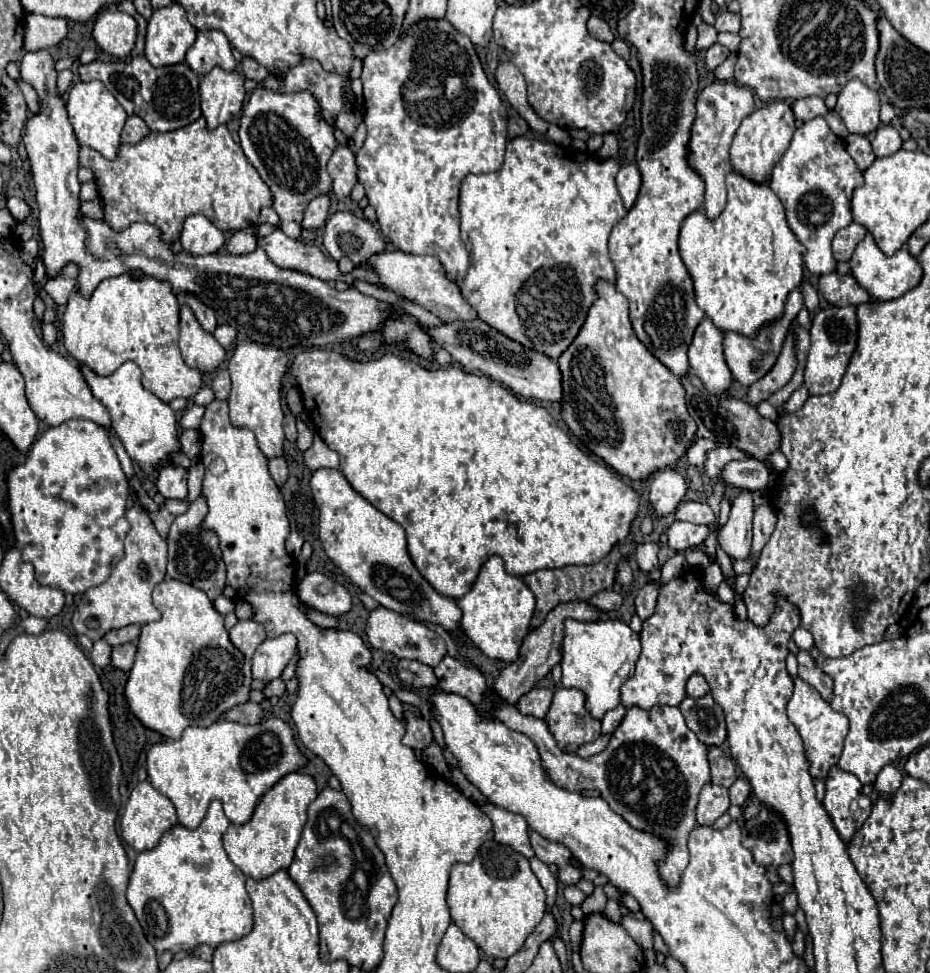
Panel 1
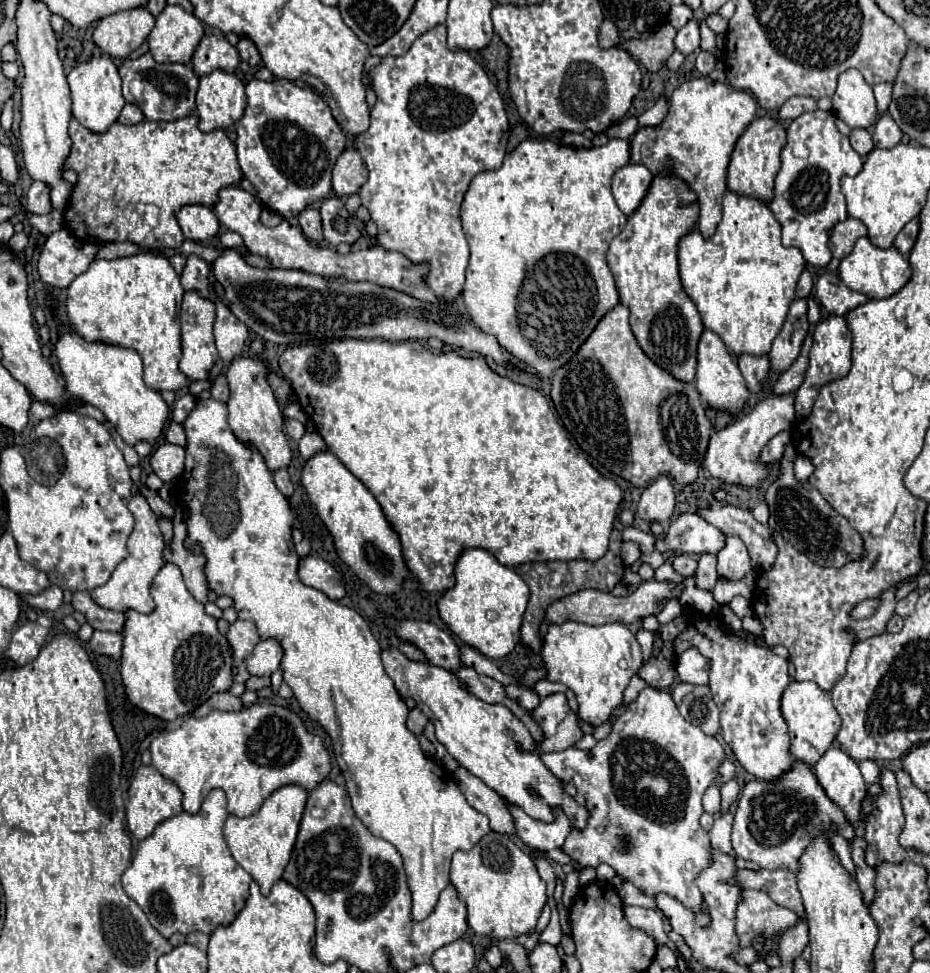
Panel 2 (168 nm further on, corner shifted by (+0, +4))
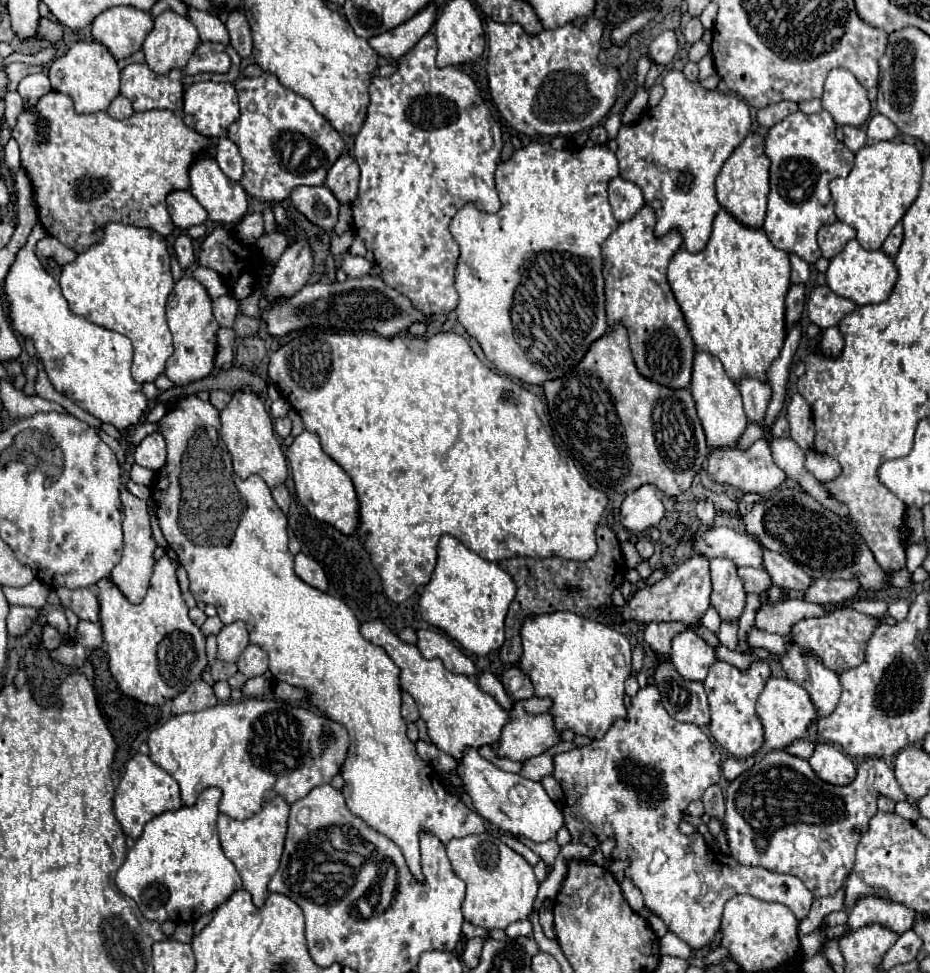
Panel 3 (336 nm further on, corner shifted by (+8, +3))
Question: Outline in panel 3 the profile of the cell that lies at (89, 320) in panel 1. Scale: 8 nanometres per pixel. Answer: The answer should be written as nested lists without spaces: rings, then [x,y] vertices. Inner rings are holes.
[[[107,223],[101,243],[91,245],[75,261],[61,267],[59,285],[73,313],[131,339],[135,349],[133,377],[137,383],[155,381],[163,373],[165,361],[173,355],[172,334],[165,319],[165,303],[173,289],[173,277],[165,239],[157,231]]]

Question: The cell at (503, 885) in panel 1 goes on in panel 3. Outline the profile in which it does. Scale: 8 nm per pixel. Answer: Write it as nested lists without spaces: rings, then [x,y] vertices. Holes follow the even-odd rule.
[[[479,833],[451,839],[447,843],[447,857],[451,859],[453,871],[467,883],[463,901],[463,917],[467,921],[483,929],[505,929],[509,923],[529,917],[539,889],[533,867],[497,835]]]

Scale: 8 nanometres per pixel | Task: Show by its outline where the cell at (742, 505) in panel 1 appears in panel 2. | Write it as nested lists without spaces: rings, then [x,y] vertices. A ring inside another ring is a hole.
[[[725,536],[725,546],[723,546],[723,550],[719,550],[717,558],[719,558],[717,572],[723,578],[737,580],[737,578],[743,578],[751,570],[749,554],[747,554],[747,548],[743,546],[741,538]]]

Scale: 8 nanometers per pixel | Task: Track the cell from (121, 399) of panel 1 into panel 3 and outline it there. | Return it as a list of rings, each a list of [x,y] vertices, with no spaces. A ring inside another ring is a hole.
[[[45,235],[27,237],[5,277],[3,293],[9,301],[11,325],[17,333],[33,341],[37,357],[43,361],[45,373],[59,393],[99,421],[127,431],[137,425],[147,411],[147,397],[141,393],[141,385],[131,377],[133,345],[125,335],[95,325],[69,309],[57,279],[35,255],[35,243],[41,237]]]

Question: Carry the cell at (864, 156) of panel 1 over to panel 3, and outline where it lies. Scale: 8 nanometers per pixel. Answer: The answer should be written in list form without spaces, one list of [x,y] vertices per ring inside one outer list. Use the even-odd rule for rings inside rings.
[[[845,125],[843,127],[843,133],[845,133],[845,145],[857,153],[863,145],[865,145],[865,131],[861,127],[851,127],[851,125]]]

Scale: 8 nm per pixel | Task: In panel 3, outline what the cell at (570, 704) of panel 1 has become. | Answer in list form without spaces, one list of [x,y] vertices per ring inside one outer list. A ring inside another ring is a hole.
[[[531,697],[523,701],[515,701],[513,709],[509,711],[509,721],[505,723],[501,731],[499,743],[491,746],[498,757],[511,759],[511,761],[527,761],[535,755],[545,753],[549,747],[559,743],[559,733],[553,727],[553,717],[549,715],[551,709],[551,699],[541,699],[541,697]]]

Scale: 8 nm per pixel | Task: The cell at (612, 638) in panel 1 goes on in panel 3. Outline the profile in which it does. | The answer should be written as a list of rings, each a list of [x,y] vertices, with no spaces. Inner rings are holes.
[[[555,611],[547,615],[529,615],[521,625],[523,655],[517,667],[531,679],[535,697],[549,697],[553,701],[551,715],[557,731],[571,729],[575,735],[601,739],[617,719],[627,719],[623,703],[623,683],[631,675],[631,643],[611,625],[589,621],[569,611]]]

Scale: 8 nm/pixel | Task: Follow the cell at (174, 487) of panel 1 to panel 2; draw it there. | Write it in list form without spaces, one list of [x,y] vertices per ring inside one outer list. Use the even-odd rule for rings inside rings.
[[[163,444],[151,454],[153,472],[163,480],[177,480],[185,470],[185,450],[175,444]]]

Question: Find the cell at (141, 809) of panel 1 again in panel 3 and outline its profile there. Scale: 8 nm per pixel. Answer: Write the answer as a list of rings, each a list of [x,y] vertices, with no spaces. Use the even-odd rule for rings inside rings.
[[[137,753],[131,757],[131,761],[127,763],[125,775],[121,777],[121,783],[117,785],[115,791],[115,815],[125,831],[125,835],[137,839],[145,827],[145,823],[149,823],[153,817],[165,813],[165,811],[175,811],[181,807],[181,797],[179,797],[179,785],[177,781],[163,771],[159,765],[155,765],[149,755]]]

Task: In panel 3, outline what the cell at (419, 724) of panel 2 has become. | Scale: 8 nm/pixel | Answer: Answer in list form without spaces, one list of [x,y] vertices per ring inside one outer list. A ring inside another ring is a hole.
[[[405,691],[401,693],[401,697],[403,697],[403,717],[405,717],[405,721],[407,723],[417,721],[419,719],[419,711],[417,711],[417,705],[415,705],[413,697],[409,693],[405,693]]]

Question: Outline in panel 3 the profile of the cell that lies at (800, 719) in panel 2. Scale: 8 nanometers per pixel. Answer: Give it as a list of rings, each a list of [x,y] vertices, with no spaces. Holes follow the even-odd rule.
[[[771,677],[757,697],[757,715],[763,725],[763,747],[755,751],[751,761],[757,761],[759,757],[763,757],[773,749],[783,749],[795,739],[803,739],[807,735],[807,727],[817,717],[817,711],[815,705],[811,703],[809,693],[801,685],[785,677]]]

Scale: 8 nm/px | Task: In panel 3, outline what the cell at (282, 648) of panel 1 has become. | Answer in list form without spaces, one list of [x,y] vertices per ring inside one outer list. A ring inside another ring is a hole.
[[[247,645],[247,649],[237,661],[237,667],[245,677],[257,677],[267,671],[267,663],[267,653],[259,645]]]

